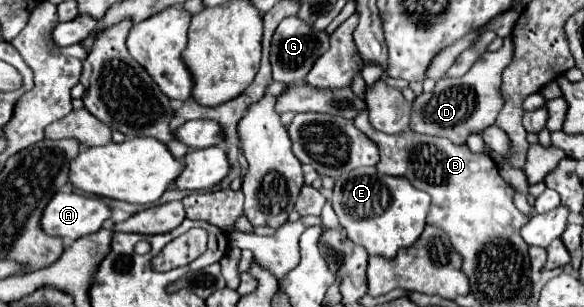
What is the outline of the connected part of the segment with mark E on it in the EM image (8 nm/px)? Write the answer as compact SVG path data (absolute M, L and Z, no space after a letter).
M359 167L335 181L331 203L355 245L363 245L369 255L391 259L401 247L411 247L423 233L431 197L415 189L405 177L389 177L381 175L375 167Z

